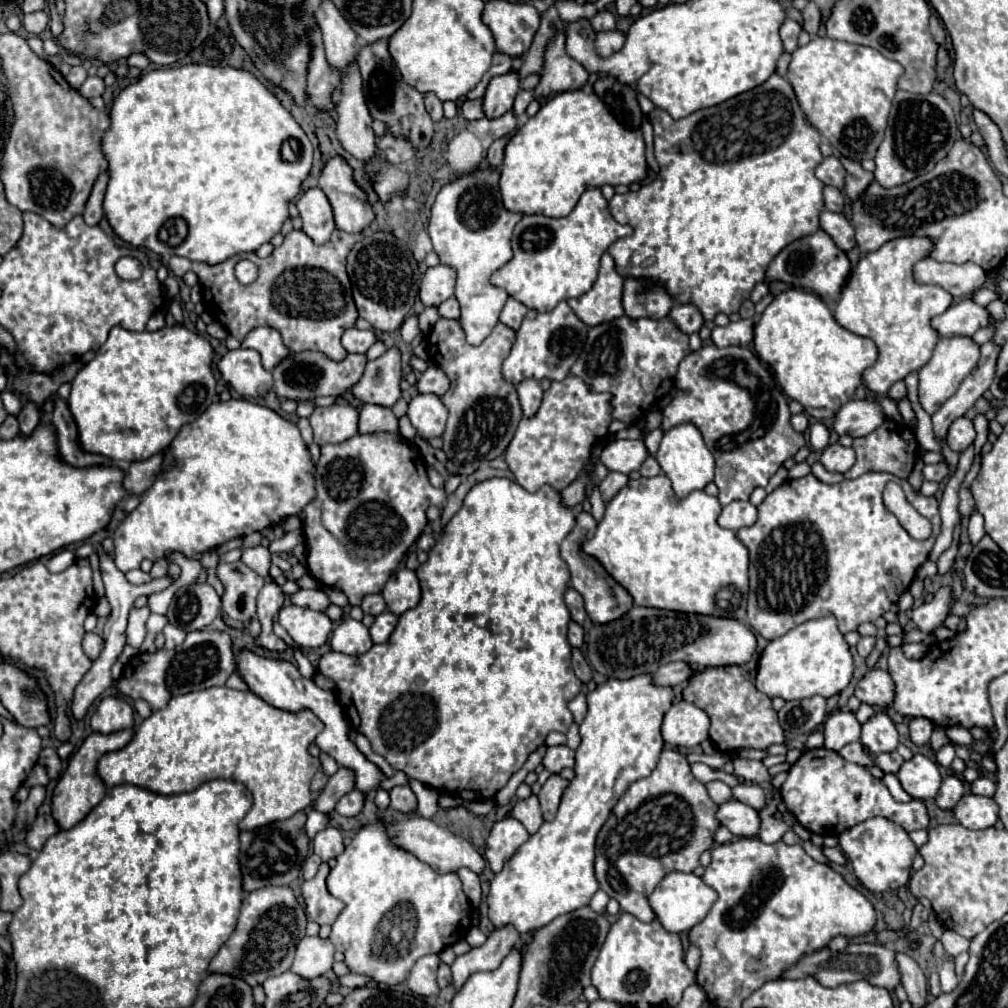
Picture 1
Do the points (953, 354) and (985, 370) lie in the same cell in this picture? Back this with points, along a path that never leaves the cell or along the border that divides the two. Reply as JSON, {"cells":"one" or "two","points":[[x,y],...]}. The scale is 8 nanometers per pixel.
{"cells":"two","points":[[931,416],[958,391],[962,381],[976,368],[976,365],[980,362],[981,346]]}

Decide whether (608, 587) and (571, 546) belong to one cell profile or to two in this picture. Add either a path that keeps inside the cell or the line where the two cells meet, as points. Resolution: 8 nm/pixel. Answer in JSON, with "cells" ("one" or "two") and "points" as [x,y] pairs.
{"cells":"one","points":[[600,584]]}

